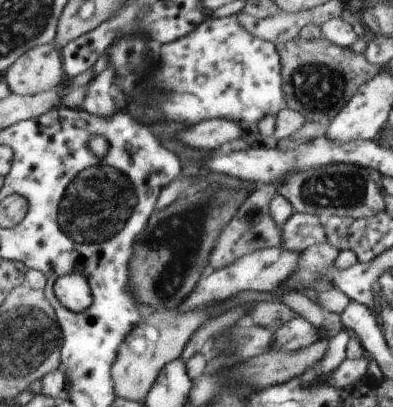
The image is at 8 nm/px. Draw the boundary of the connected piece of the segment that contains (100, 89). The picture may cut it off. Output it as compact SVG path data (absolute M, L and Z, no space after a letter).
M106 67L103 71L100 71L94 78L90 78L86 85L86 95L82 101L82 110L94 117L110 117L117 112L117 109L110 97L110 87L114 83L114 69Z

